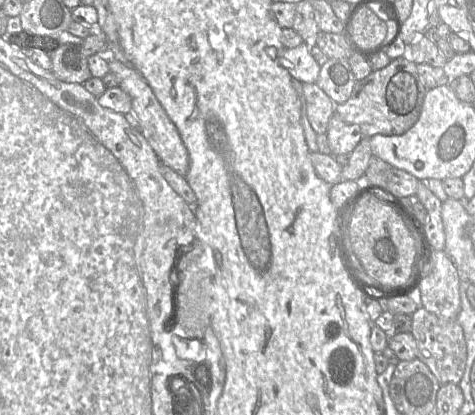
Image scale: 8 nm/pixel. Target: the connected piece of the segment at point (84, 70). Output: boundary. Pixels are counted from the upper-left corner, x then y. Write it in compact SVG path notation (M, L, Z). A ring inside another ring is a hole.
M63 44L50 55L51 72L60 81L83 84L92 77L88 57L80 44Z

